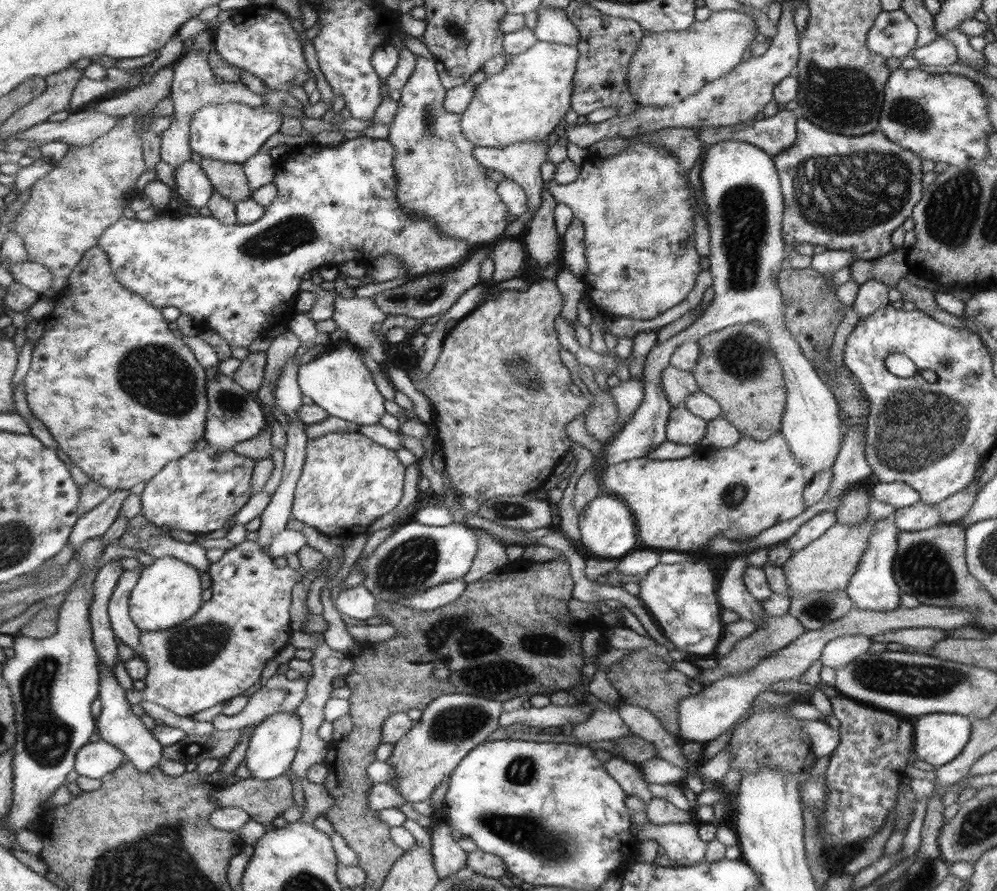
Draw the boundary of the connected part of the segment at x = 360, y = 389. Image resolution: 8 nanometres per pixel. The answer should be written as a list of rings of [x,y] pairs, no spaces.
[[[347,340],[327,344],[322,354],[298,368],[296,381],[301,394],[311,398],[328,416],[341,418],[358,426],[371,426],[377,424],[377,420],[385,414],[383,397],[373,384],[369,370],[363,366],[359,347]]]

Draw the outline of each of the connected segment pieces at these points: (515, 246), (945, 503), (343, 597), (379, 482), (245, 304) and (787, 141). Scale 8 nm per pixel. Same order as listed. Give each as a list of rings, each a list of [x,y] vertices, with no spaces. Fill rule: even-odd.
[[[501,236],[494,243],[491,258],[494,262],[494,272],[490,278],[493,282],[501,282],[512,279],[523,272],[523,264],[525,264],[525,248],[512,237]]]
[[[975,480],[975,482],[965,486],[963,490],[959,490],[959,492],[951,494],[945,500],[935,503],[934,507],[939,512],[941,523],[955,524],[955,522],[961,520],[963,515],[967,515],[967,510],[973,506],[973,499],[979,493],[981,486],[979,480]]]
[[[363,586],[343,589],[333,600],[333,606],[339,615],[344,614],[355,620],[365,621],[374,616],[376,598]]]
[[[327,432],[327,434],[321,434],[317,438],[306,438],[305,446],[305,462],[303,463],[301,474],[297,479],[295,490],[293,493],[293,500],[291,506],[291,517],[297,523],[307,524],[311,528],[319,531],[321,534],[327,535],[328,537],[343,537],[343,538],[353,538],[356,535],[364,534],[367,530],[367,527],[374,521],[377,520],[383,514],[391,512],[397,506],[399,499],[401,498],[401,486],[403,484],[403,474],[405,474],[405,467],[397,455],[395,455],[394,450],[387,450],[386,447],[379,446],[379,443],[371,441],[370,438],[367,438],[366,435],[362,435],[359,432]]]
[[[364,135],[353,140],[344,140],[342,144],[331,148],[313,143],[295,149],[286,159],[280,160],[278,163],[275,162],[275,172],[273,173],[272,183],[276,188],[277,196],[264,208],[262,217],[256,222],[223,224],[219,223],[215,218],[210,218],[210,216],[186,216],[168,212],[151,220],[151,222],[141,222],[141,220],[137,219],[123,218],[115,222],[114,225],[111,225],[111,228],[107,229],[107,232],[103,233],[103,236],[99,239],[98,246],[101,246],[101,248],[109,254],[111,266],[113,266],[115,276],[119,278],[119,282],[131,290],[131,292],[135,292],[135,294],[141,298],[146,299],[151,306],[159,307],[160,309],[167,306],[175,307],[179,310],[180,314],[187,314],[189,318],[192,318],[199,329],[213,330],[220,338],[224,338],[231,349],[247,349],[251,341],[255,340],[255,338],[259,338],[259,336],[269,336],[270,329],[273,327],[286,326],[293,315],[293,310],[291,310],[291,308],[293,308],[293,302],[291,302],[291,300],[293,300],[293,296],[295,296],[293,292],[297,292],[297,286],[299,286],[302,278],[313,269],[322,269],[324,266],[333,268],[342,262],[350,260],[358,262],[368,260],[371,262],[371,260],[375,260],[375,258],[379,258],[379,256],[391,254],[391,256],[395,256],[395,258],[401,262],[401,266],[407,270],[407,275],[413,278],[423,276],[423,274],[433,274],[433,272],[441,272],[441,270],[453,268],[453,266],[457,266],[459,262],[463,262],[463,260],[469,256],[471,248],[469,248],[465,239],[443,235],[441,231],[437,231],[437,227],[435,227],[432,222],[426,222],[426,220],[422,220],[422,216],[416,216],[416,214],[406,214],[406,212],[400,208],[399,203],[396,202],[395,199],[397,179],[395,179],[394,157],[394,146],[387,140],[374,140]]]
[[[784,109],[762,120],[752,119],[719,128],[698,126],[691,130],[696,130],[698,140],[707,147],[719,142],[735,140],[750,143],[773,158],[795,143],[797,120],[791,110]]]

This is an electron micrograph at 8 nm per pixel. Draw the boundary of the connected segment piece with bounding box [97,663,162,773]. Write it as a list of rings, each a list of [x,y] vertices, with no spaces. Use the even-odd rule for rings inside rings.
[[[100,663],[100,700],[103,702],[103,710],[98,721],[98,732],[101,738],[113,746],[117,746],[121,752],[125,753],[127,759],[135,763],[135,769],[141,773],[157,767],[161,759],[161,744],[155,740],[153,733],[135,716],[135,711],[131,702],[127,699],[125,688],[121,687],[117,675],[105,665]]]

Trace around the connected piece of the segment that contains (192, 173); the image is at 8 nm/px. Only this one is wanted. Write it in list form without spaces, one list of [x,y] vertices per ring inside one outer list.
[[[191,159],[183,161],[173,171],[173,182],[179,196],[185,200],[185,204],[191,208],[199,209],[207,205],[211,194],[214,194],[214,187],[210,179],[203,173],[203,169]]]

